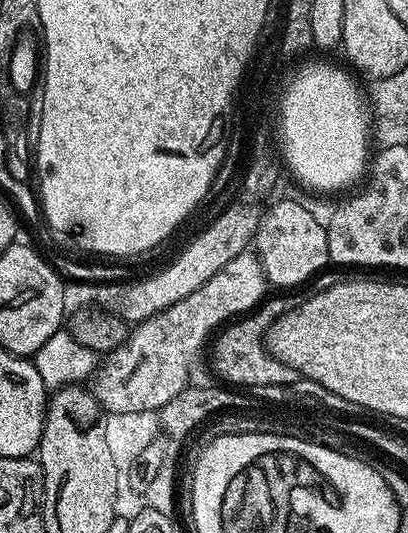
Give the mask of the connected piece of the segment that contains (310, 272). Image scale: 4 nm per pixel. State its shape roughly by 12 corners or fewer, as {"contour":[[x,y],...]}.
{"contour":[[292,201],[259,216],[264,278],[296,289],[329,266],[328,228]]}

